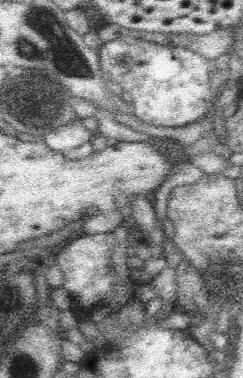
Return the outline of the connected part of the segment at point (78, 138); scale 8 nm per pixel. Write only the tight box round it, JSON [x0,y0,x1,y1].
[42,118,96,152]

